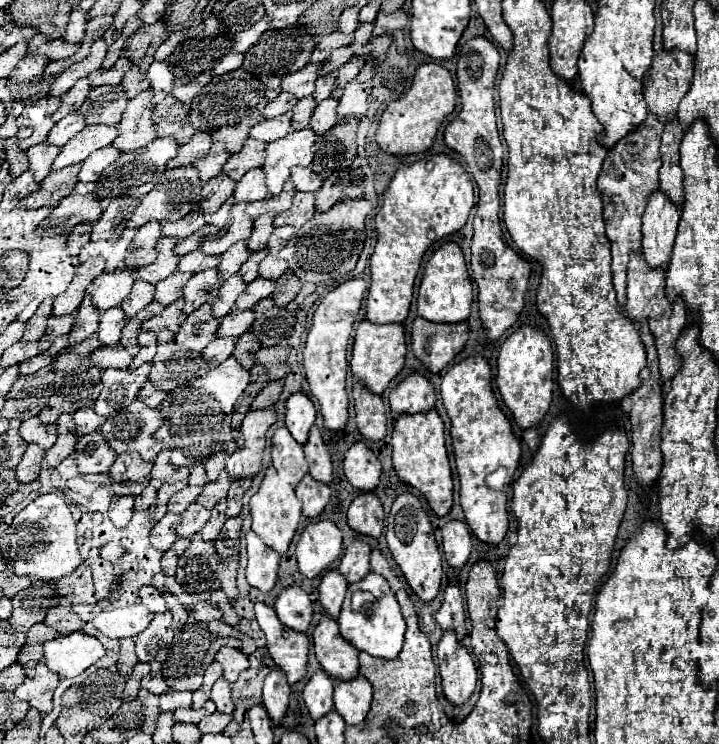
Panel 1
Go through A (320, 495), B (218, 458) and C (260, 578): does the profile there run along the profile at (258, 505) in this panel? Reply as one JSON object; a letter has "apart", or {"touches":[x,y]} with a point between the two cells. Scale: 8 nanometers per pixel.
{"A":{"touches":[300,502]},"B":"apart","C":{"touches":[264,543]}}

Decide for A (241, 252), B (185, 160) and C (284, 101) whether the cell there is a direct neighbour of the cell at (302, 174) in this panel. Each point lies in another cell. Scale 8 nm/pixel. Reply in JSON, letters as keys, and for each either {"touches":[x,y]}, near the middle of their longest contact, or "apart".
{"A":"apart","B":"apart","C":"apart"}

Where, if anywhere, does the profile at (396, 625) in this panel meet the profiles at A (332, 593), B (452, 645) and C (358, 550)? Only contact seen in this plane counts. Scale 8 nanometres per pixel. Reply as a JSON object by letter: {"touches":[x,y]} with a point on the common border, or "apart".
{"A":{"touches":[343,601]},"B":"apart","C":{"touches":[359,581]}}

